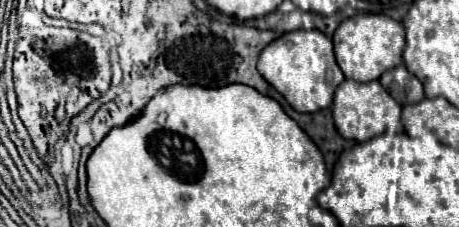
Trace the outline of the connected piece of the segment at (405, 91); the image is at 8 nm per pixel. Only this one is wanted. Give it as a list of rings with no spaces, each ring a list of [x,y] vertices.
[[[405,65],[385,71],[379,81],[399,105],[409,105],[425,99],[421,81],[413,73],[409,73]]]

